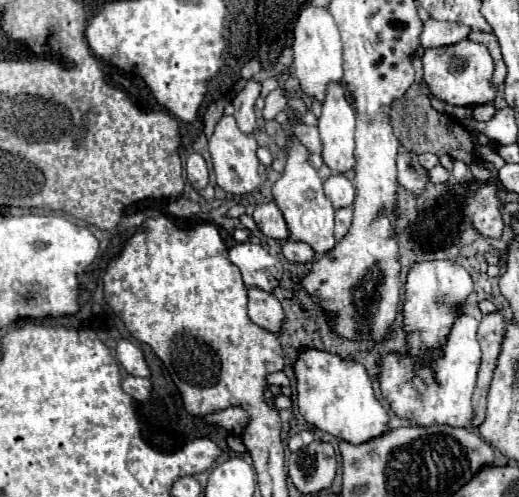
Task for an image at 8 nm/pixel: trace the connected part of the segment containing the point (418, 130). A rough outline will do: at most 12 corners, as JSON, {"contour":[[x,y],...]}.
{"contour":[[416,82],[396,100],[392,128],[414,154],[476,162],[470,132],[432,108]]}

